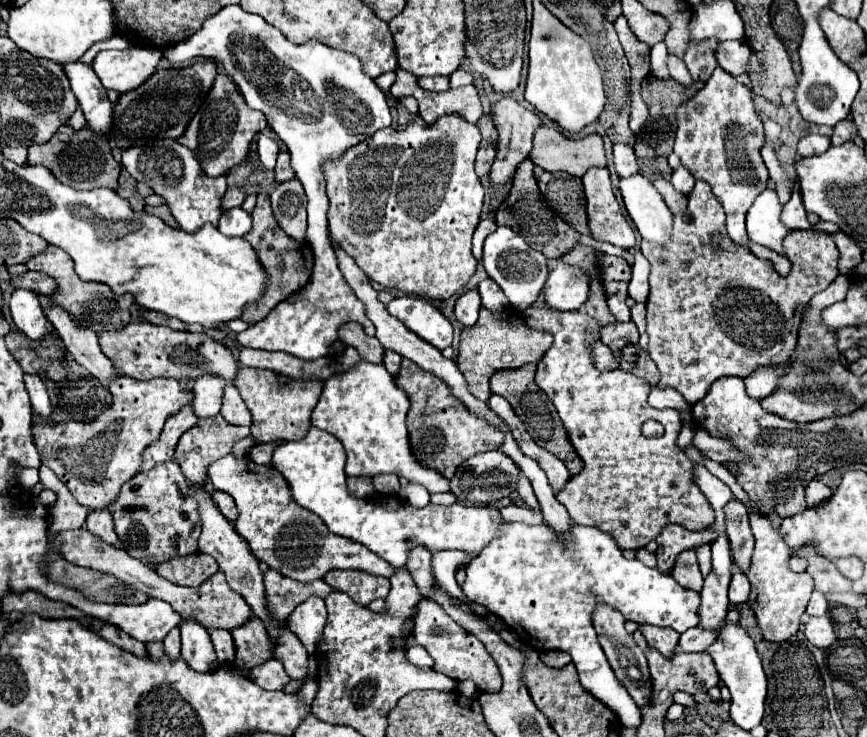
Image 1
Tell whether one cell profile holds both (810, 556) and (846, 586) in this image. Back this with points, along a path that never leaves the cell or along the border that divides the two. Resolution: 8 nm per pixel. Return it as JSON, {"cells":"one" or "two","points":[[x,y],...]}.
{"cells":"one","points":[[833,572]]}

